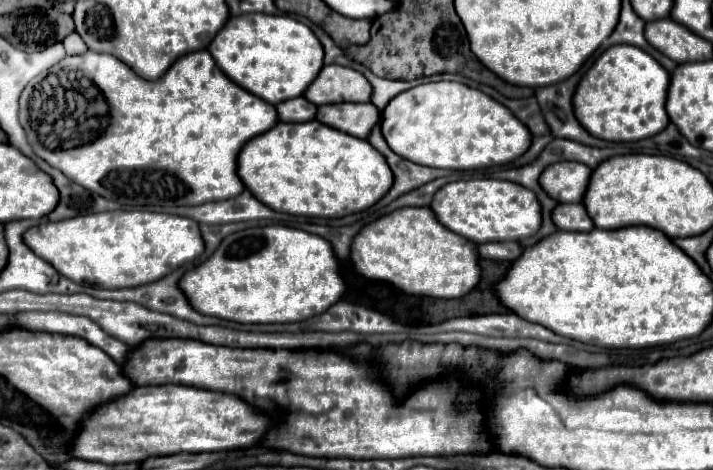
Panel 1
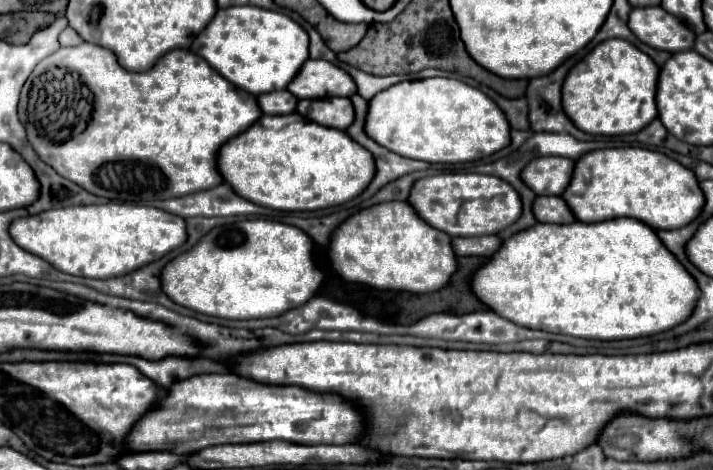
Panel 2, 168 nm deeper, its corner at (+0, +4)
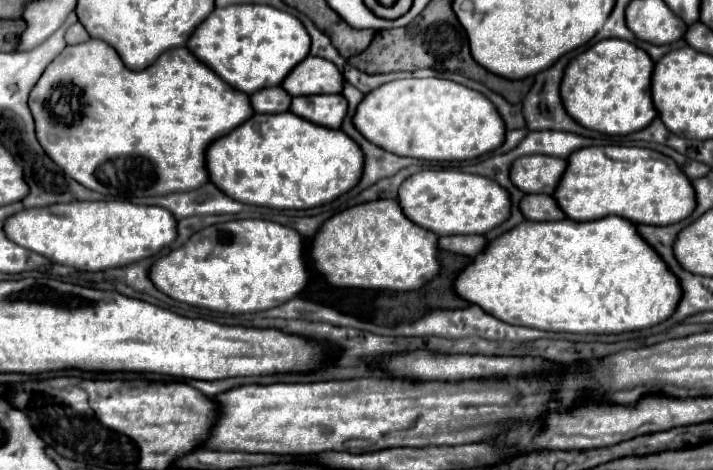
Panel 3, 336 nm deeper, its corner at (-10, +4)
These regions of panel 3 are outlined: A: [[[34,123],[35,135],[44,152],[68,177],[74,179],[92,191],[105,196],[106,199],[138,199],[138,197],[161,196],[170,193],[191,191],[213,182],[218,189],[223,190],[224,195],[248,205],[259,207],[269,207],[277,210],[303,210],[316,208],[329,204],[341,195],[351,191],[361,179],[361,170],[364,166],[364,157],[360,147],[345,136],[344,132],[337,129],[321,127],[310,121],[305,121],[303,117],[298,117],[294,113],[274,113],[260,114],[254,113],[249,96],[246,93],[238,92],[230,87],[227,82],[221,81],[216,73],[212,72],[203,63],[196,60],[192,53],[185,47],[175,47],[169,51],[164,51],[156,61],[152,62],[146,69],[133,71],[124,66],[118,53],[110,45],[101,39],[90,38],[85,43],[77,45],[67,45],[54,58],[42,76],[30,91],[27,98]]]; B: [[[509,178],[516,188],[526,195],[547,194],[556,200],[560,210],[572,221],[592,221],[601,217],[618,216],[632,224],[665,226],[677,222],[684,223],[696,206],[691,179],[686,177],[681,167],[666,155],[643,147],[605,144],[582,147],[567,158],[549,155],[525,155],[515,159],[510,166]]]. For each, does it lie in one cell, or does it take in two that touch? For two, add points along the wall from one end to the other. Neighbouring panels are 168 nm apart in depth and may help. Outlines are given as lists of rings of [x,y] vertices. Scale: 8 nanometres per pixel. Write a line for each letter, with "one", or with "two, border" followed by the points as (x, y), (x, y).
A: two, border (254, 113), (224, 135), (216, 138), (205, 149), (204, 166), (209, 181)
B: two, border (565, 158), (565, 169), (559, 176), (552, 195)

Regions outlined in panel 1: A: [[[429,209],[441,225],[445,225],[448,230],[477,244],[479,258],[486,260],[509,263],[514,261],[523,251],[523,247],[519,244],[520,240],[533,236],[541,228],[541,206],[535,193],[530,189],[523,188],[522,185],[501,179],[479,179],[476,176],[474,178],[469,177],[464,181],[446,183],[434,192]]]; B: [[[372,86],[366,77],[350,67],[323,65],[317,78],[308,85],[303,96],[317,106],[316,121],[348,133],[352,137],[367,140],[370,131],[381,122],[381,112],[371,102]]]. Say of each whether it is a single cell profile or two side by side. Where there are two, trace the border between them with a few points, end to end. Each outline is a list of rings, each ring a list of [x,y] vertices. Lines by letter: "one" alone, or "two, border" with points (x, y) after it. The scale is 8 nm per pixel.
A: two, border (518, 242), (511, 240), (488, 241), (477, 246)
B: two, border (369, 102), (344, 101), (317, 106)

